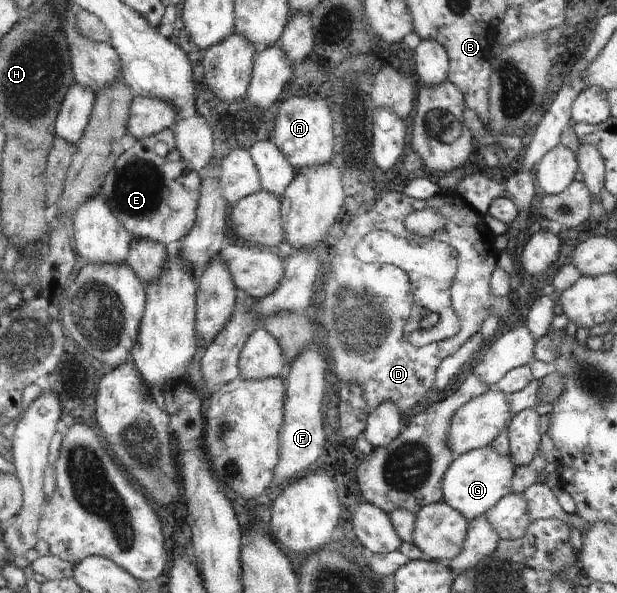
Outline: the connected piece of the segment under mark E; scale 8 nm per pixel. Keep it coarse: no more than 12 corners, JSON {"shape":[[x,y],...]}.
{"shape":[[173,129],[136,141],[102,188],[134,238],[171,249],[202,178]]}

